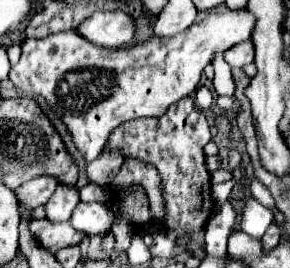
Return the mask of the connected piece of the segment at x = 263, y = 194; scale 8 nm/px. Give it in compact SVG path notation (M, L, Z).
M252 179L252 181L250 181L248 191L250 191L250 195L252 195L256 201L260 201L262 205L266 205L266 207L274 207L274 197L270 195L268 187L266 187L264 183L260 183L258 179Z

